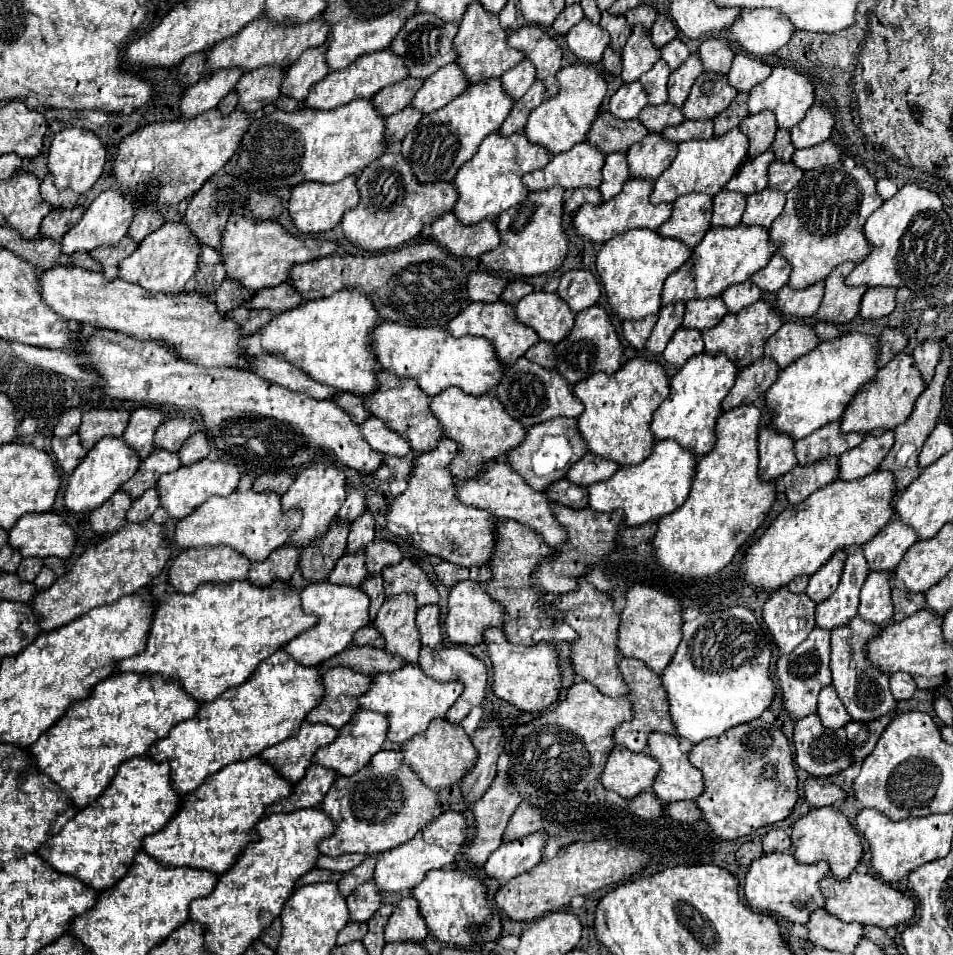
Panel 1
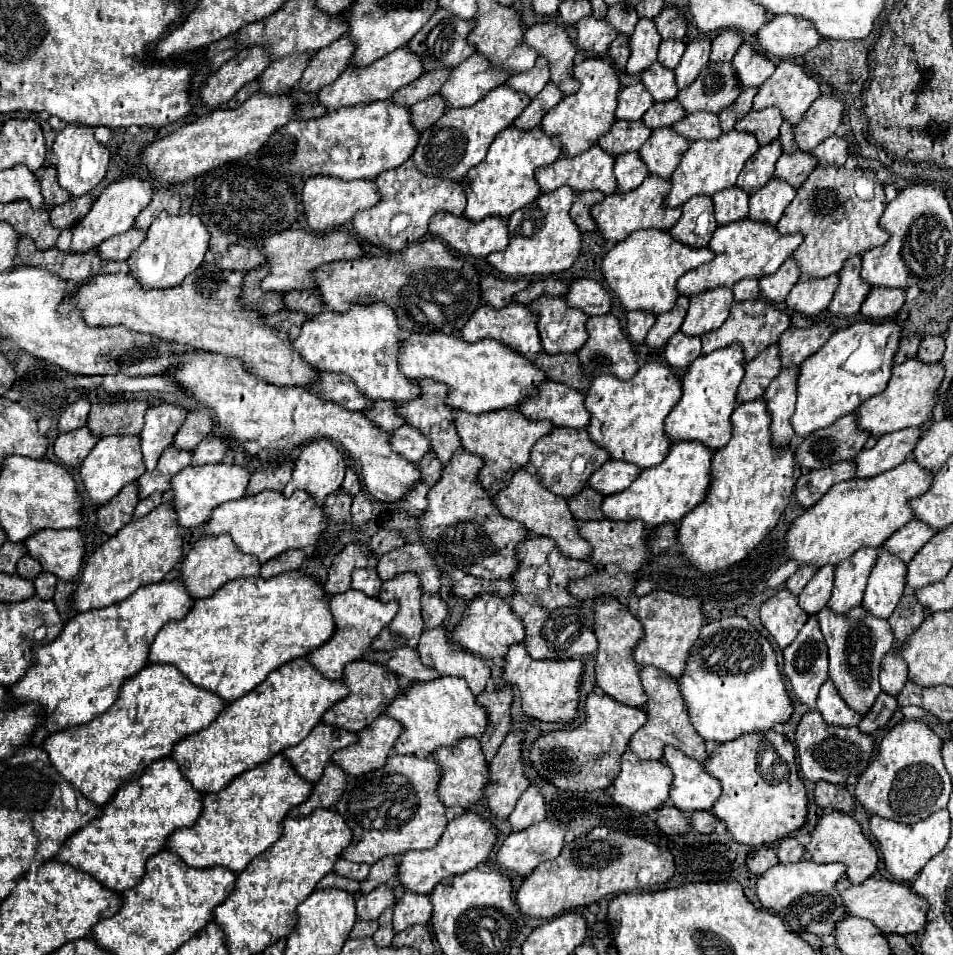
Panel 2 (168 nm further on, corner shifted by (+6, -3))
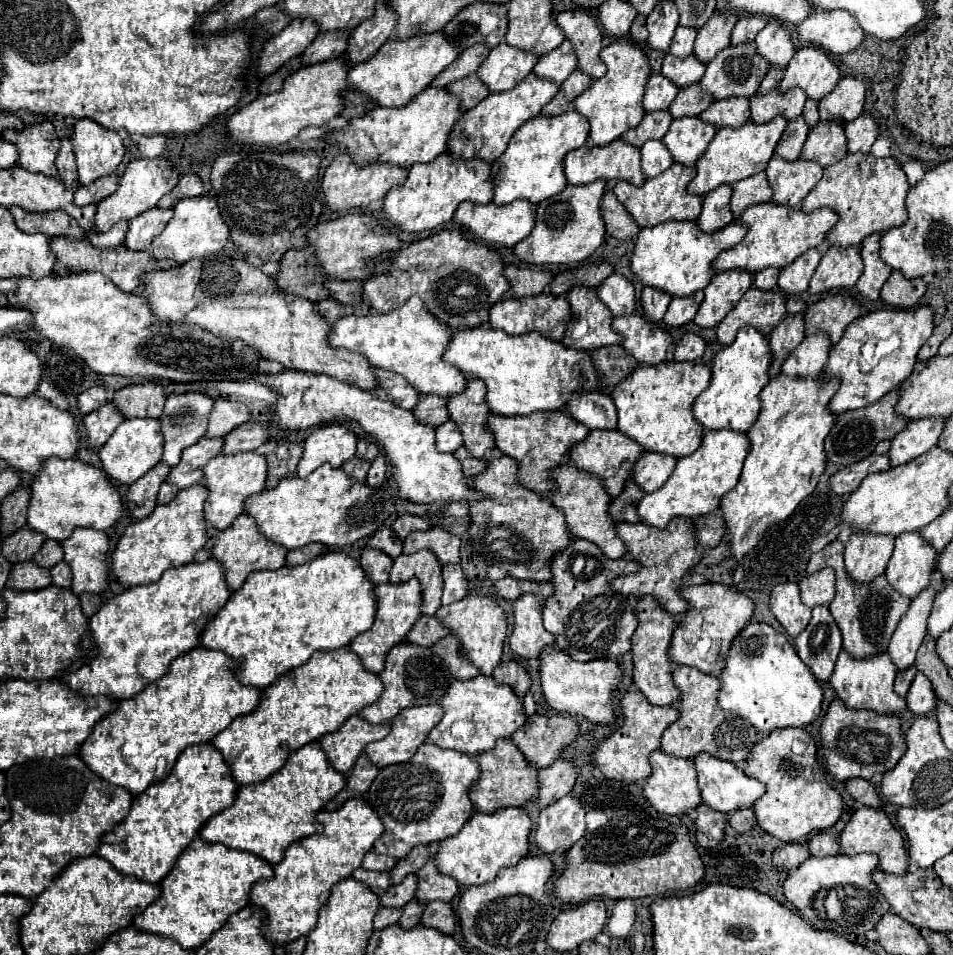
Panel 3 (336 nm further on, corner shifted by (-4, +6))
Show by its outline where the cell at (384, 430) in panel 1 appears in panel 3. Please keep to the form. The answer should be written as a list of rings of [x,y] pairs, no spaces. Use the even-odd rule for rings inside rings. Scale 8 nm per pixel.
[[[447,421],[445,425],[437,427],[437,449],[455,453],[461,445],[463,445],[463,437],[455,421]]]

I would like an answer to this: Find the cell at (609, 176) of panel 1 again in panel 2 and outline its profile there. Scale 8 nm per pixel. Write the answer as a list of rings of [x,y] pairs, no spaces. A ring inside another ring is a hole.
[[[623,152],[623,154],[615,156],[613,174],[617,180],[617,192],[629,192],[629,190],[637,188],[649,176],[649,172],[637,152]]]

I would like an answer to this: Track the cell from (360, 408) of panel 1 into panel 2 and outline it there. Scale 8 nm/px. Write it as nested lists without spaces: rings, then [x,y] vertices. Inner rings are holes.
[[[375,400],[369,408],[363,410],[363,414],[385,432],[391,432],[401,424],[405,424],[403,418],[395,418],[395,402],[387,400]]]

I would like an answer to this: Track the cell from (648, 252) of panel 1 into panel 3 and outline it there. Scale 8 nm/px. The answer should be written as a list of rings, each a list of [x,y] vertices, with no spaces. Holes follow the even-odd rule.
[[[665,221],[655,227],[645,227],[635,243],[631,257],[633,273],[643,281],[643,285],[663,289],[673,297],[689,297],[705,289],[713,275],[713,261],[725,249],[731,249],[747,235],[747,225],[733,221],[715,233],[703,233],[695,221]]]

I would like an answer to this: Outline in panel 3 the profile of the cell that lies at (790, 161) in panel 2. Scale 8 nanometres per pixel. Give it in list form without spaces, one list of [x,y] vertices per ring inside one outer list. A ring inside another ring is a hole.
[[[819,121],[811,129],[805,141],[805,149],[801,153],[803,159],[817,161],[823,167],[841,161],[845,155],[847,155],[847,137],[841,121]]]

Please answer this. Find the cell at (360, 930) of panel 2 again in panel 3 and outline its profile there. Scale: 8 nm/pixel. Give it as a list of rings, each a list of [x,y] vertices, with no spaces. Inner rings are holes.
[[[381,907],[377,917],[375,917],[375,929],[385,929],[393,923],[399,921],[399,917],[403,915],[403,909],[387,909],[387,907]]]

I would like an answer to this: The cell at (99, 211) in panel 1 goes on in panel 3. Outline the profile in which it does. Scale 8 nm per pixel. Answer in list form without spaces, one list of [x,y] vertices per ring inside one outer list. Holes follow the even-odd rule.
[[[135,159],[135,161],[131,161],[125,169],[125,175],[119,181],[117,191],[111,193],[109,197],[105,197],[97,207],[97,215],[95,215],[97,231],[109,231],[117,221],[133,219],[133,217],[141,215],[143,211],[155,207],[163,195],[167,195],[169,191],[175,189],[177,181],[179,181],[179,173],[165,159]]]

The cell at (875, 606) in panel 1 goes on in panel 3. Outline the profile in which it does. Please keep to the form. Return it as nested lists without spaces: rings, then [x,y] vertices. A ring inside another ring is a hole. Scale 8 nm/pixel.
[[[919,531],[901,533],[895,539],[895,551],[887,563],[889,583],[905,597],[913,599],[925,589],[935,573],[937,551],[929,545]]]

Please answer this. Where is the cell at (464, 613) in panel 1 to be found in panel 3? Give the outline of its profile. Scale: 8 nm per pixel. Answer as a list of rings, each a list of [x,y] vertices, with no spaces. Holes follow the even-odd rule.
[[[525,595],[513,601],[515,627],[509,637],[509,645],[515,655],[523,659],[537,659],[541,651],[555,643],[555,637],[543,627],[543,599],[537,595]]]

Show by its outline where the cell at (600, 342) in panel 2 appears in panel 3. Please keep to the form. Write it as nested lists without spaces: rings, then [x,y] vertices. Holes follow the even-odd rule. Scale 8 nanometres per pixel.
[[[631,313],[615,317],[613,329],[625,335],[623,347],[629,349],[629,355],[633,355],[639,363],[657,365],[667,361],[667,351],[673,345],[673,337],[661,329],[659,323]]]

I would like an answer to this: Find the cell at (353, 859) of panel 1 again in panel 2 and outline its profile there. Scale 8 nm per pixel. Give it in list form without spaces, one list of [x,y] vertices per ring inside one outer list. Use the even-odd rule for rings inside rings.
[[[339,858],[333,866],[333,872],[351,880],[363,880],[369,874],[369,866],[367,864],[355,864],[355,862],[347,862],[343,858]]]

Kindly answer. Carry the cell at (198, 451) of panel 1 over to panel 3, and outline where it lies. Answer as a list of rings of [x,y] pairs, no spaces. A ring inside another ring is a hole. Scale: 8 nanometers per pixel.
[[[249,421],[241,425],[237,431],[229,433],[229,437],[225,437],[223,453],[235,455],[239,451],[255,451],[257,447],[267,443],[267,439],[269,439],[269,431],[263,425]]]

